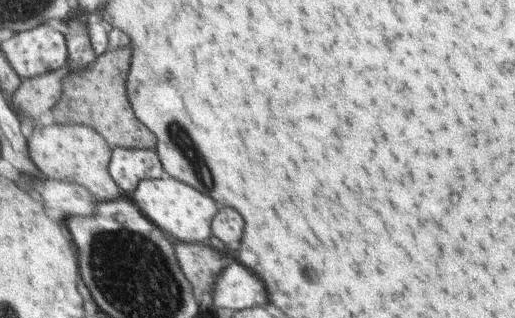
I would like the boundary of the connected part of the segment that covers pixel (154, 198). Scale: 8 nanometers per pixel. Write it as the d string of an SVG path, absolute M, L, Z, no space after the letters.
M170 176L146 179L131 197L154 224L178 242L206 243L213 235L213 220L218 214L216 200L184 181Z

